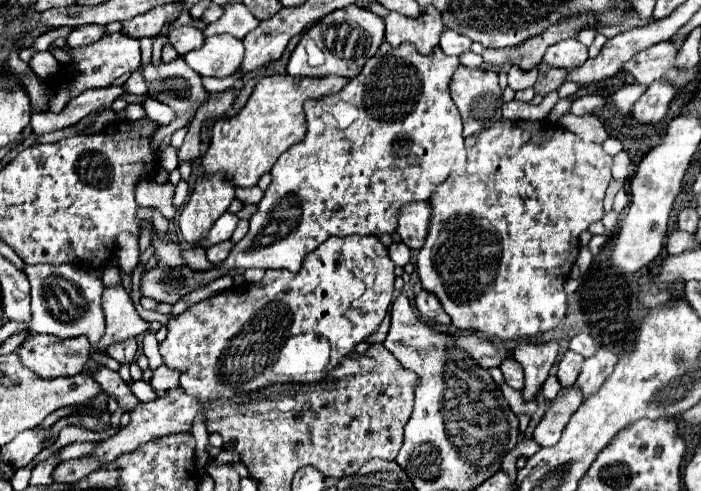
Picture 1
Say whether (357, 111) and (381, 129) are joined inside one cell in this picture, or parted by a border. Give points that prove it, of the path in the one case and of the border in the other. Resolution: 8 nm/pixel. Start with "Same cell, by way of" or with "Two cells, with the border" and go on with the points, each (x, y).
Same cell, by way of (361, 113)

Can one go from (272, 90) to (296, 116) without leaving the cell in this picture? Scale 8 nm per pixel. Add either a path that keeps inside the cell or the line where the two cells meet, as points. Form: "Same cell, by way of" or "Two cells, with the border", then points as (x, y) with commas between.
Same cell, by way of (280, 105)

